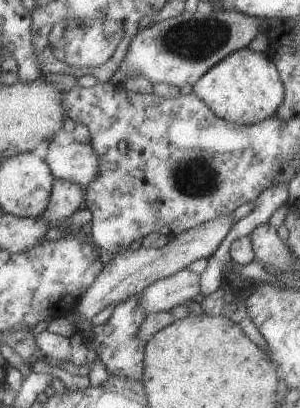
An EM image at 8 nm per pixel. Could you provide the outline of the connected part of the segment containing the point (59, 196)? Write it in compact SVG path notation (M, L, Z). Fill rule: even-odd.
M54 178L47 207L39 217L46 222L61 220L81 208L83 187L61 178Z

